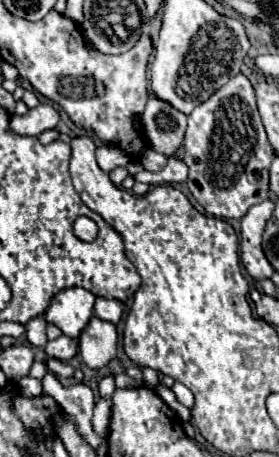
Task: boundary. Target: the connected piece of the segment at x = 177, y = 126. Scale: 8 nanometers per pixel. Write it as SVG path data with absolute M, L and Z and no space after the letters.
M156 96L148 98L146 110L142 114L142 124L146 144L152 150L170 158L182 146L182 138L186 132L186 116L170 104L158 100Z

